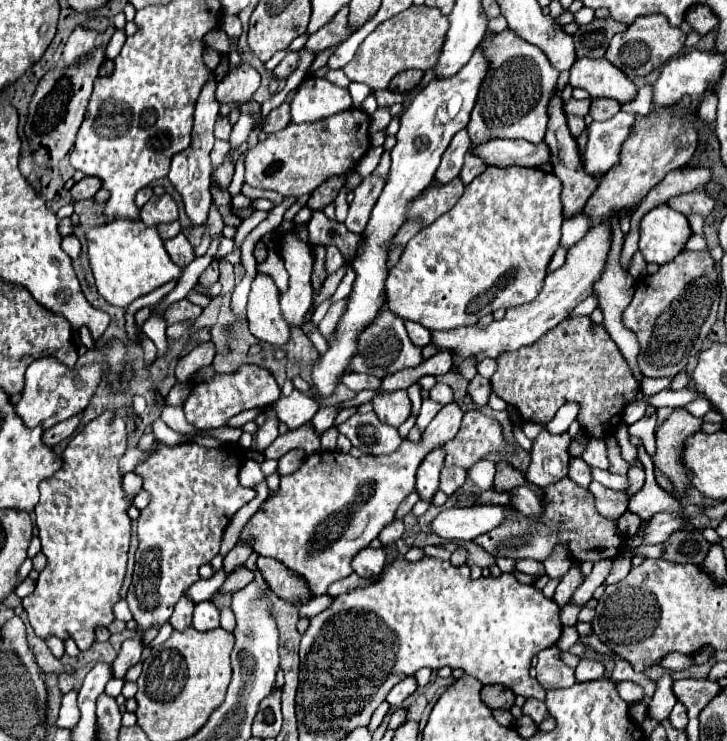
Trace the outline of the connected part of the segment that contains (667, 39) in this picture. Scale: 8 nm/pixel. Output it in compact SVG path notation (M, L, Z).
M653 14L653 16L637 18L623 34L615 34L615 38L611 40L611 44L607 48L605 58L613 66L623 70L629 78L647 76L655 68L663 66L669 58L679 54L683 44L685 44L685 34L679 28L673 28L663 14Z

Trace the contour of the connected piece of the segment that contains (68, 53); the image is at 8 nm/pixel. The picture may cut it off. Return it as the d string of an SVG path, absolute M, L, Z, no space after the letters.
M77 26L73 34L69 36L65 50L63 50L63 60L65 64L75 64L81 56L85 56L89 50L93 50L99 44L99 32L89 30L87 26Z

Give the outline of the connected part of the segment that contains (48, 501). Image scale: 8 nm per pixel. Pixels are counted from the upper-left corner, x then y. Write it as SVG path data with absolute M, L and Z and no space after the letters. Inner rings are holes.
M103 412L99 418L91 420L81 432L77 432L73 436L73 440L69 442L69 446L65 448L63 452L63 460L65 460L65 466L63 470L59 470L53 478L41 482L39 490L41 490L41 500L35 508L35 516L37 516L37 526L39 526L39 538L41 538L41 552L47 556L47 566L45 570L41 570L39 574L39 580L37 580L37 586L35 586L35 592L27 598L23 598L23 608L27 610L29 614L29 622L35 630L37 636L41 638L47 638L49 634L55 634L59 638L67 638L71 636L79 650L87 650L93 642L95 642L95 626L109 626L113 622L113 604L119 600L119 588L123 584L123 576L125 576L125 568L127 568L127 550L129 550L129 536L131 536L131 518L127 516L127 508L131 506L131 500L125 496L123 488L121 488L121 472L119 472L119 458L125 454L125 440L127 440L127 430L125 430L125 422L119 414L115 412Z

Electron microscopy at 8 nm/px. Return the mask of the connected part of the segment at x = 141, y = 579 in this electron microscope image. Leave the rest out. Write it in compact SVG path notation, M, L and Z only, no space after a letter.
M145 434L139 440L139 450L143 450L147 458L137 464L135 474L143 478L143 488L151 494L151 502L139 514L139 548L135 554L135 572L127 592L127 604L133 614L133 620L139 624L141 630L149 630L151 626L161 626L169 622L175 602L179 602L179 598L195 582L201 580L199 566L211 562L213 556L219 552L219 542L231 516L257 496L253 488L245 488L239 482L239 470L243 460L235 452L237 448L239 444L225 444L223 448L205 448L195 442L167 446L157 442L153 434Z

